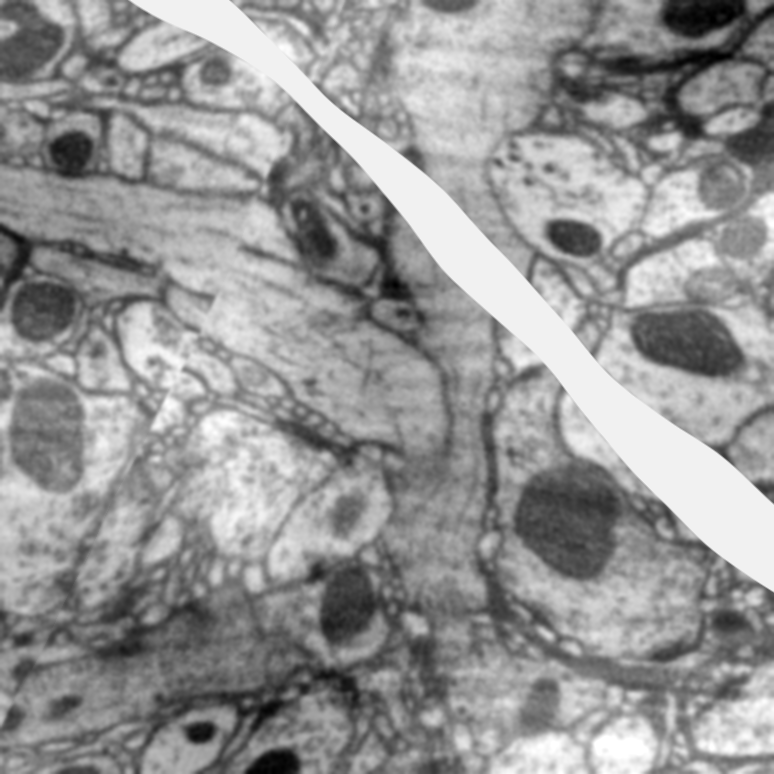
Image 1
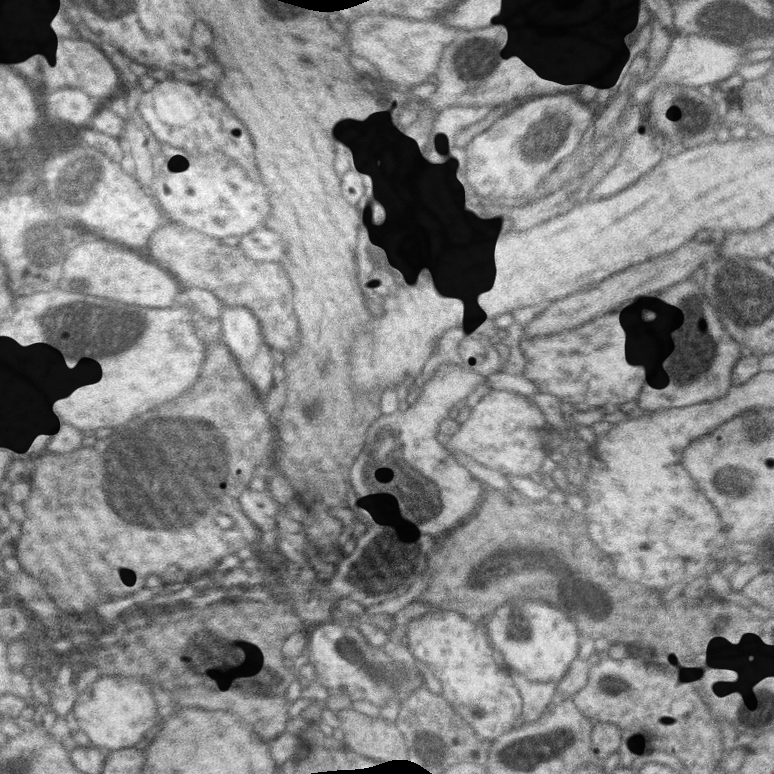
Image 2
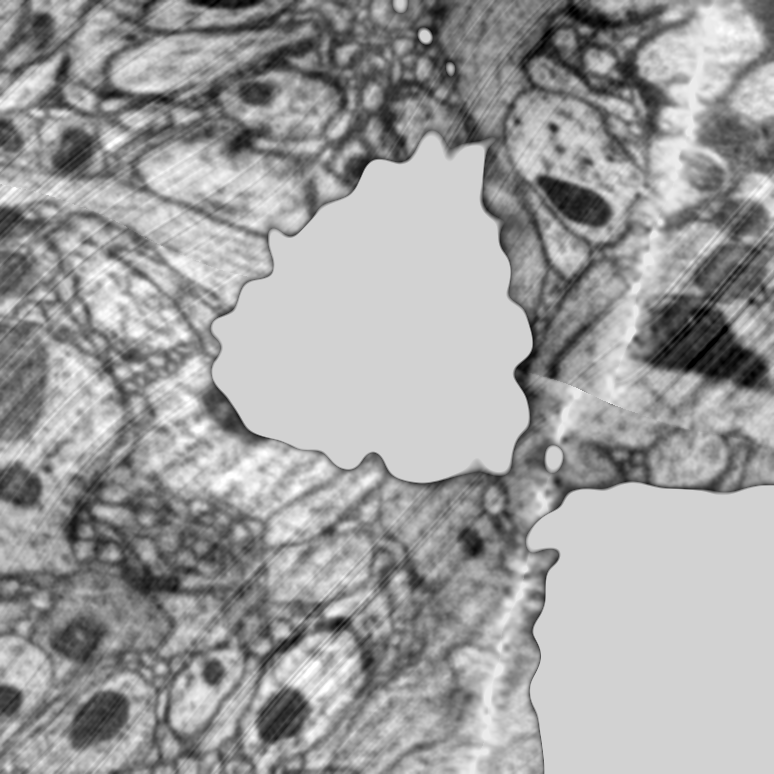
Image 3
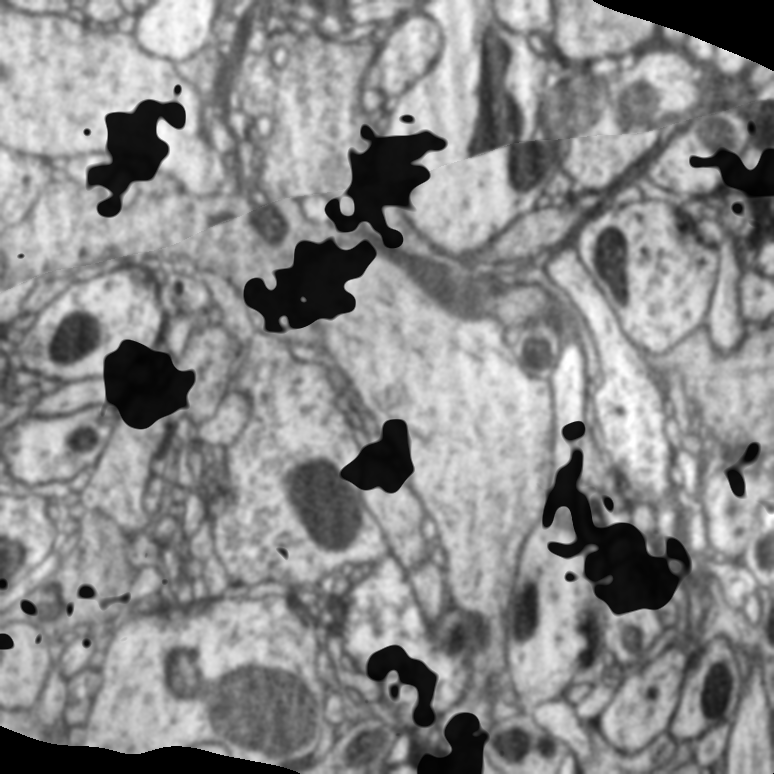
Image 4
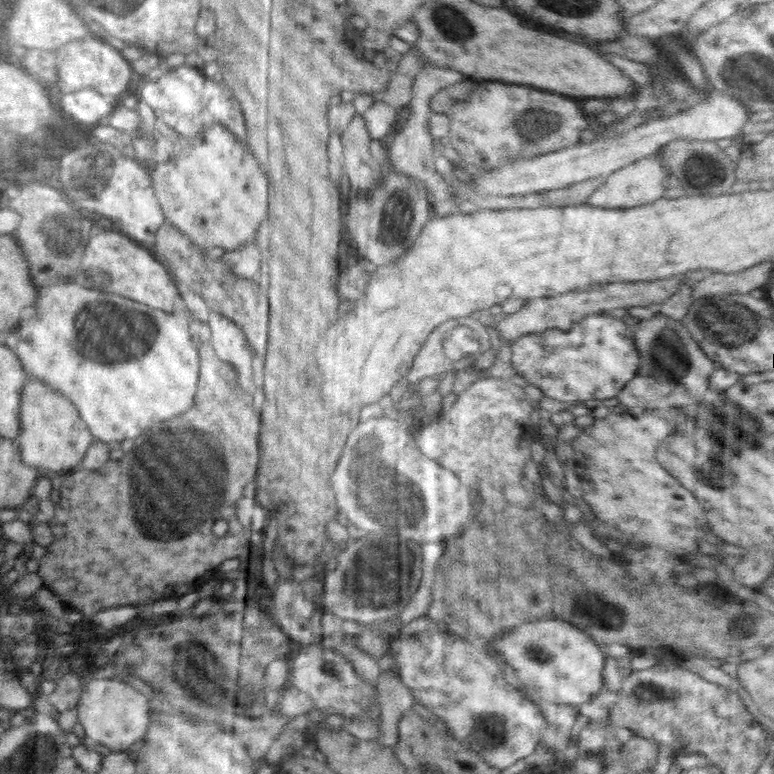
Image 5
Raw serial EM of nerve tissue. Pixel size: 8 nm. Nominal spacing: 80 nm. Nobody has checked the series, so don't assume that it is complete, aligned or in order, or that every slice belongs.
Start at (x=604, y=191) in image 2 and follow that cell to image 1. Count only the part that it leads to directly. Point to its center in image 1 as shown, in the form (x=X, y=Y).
(x=128, y=145)

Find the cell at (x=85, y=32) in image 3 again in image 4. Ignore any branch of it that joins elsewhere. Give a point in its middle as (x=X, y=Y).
(x=607, y=764)

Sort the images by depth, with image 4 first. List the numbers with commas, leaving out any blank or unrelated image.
4, 3, 1, 5, 2

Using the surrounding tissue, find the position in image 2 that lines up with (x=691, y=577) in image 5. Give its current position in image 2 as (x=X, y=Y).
(x=680, y=579)

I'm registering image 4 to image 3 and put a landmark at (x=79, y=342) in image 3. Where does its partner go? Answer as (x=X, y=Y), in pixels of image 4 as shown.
(x=322, y=654)

